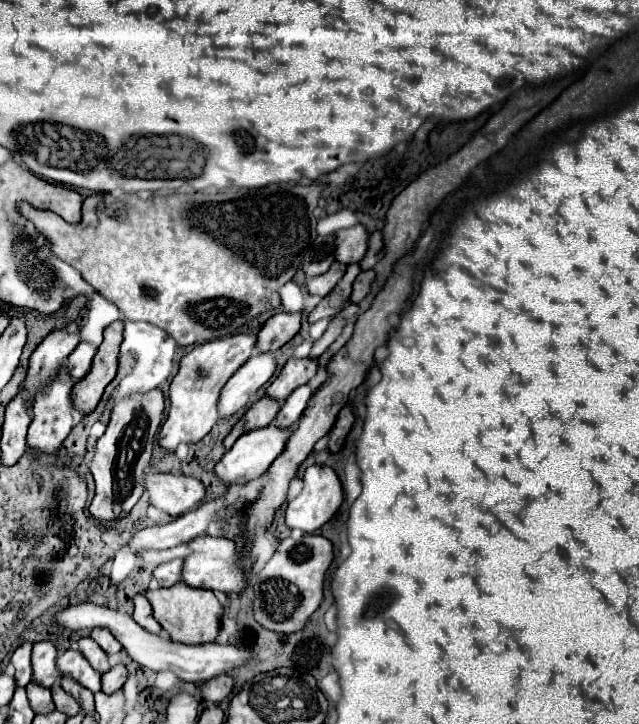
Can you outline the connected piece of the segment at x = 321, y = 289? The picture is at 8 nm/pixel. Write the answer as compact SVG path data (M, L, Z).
M335 262L333 264L333 268L329 268L329 272L325 272L325 274L321 274L321 276L317 276L317 278L309 278L307 282L305 282L305 288L309 290L309 294L317 294L317 296L327 296L333 288L335 288L335 284L343 278L343 274L345 274L345 264L341 264L341 262Z

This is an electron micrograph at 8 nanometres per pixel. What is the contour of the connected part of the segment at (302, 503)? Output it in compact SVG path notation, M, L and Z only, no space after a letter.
M313 464L305 470L305 486L301 494L287 504L285 524L303 532L315 532L343 502L343 488L337 474L329 466Z

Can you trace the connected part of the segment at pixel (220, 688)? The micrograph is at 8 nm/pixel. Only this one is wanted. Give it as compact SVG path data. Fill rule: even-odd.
M215 676L213 680L207 680L201 684L201 696L209 702L221 702L233 692L233 680L225 676Z

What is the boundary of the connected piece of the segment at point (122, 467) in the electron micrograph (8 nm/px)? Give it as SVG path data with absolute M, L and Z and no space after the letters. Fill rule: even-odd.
M159 388L147 394L133 394L115 404L105 434L97 440L91 474L95 478L95 498L89 512L99 522L111 522L127 516L143 496L143 470L151 464L155 434L163 418L163 392Z

